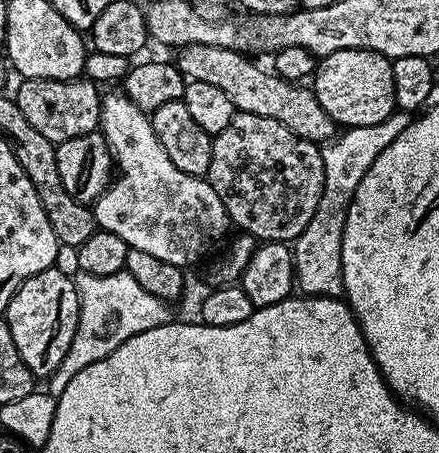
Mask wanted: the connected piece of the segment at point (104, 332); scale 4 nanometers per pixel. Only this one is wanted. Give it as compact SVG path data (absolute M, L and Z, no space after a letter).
M126 270L108 276L94 276L78 272L73 277L75 289L79 295L79 321L77 330L73 334L73 342L69 342L69 350L65 358L61 358L61 366L46 381L46 391L52 396L59 397L69 386L69 381L85 366L93 366L93 362L101 362L121 342L129 342L133 334L145 334L145 330L153 330L162 324L172 323L173 316L169 309L168 301L153 298L149 290L144 290Z

